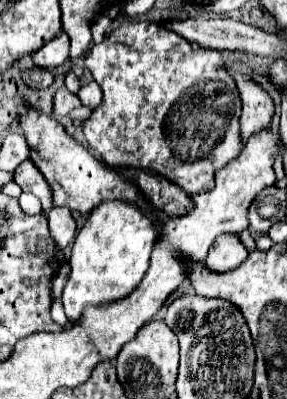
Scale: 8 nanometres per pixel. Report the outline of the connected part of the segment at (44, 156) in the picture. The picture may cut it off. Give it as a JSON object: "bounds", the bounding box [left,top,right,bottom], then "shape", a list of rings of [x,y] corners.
{"bounds":[19,108,151,214],"shape":[[[29,108],[27,114],[19,116],[19,128],[25,134],[25,140],[31,148],[31,160],[41,170],[45,180],[53,190],[53,204],[67,206],[71,210],[89,214],[97,204],[105,200],[125,200],[137,204],[141,210],[151,210],[149,204],[141,198],[137,188],[119,176],[111,166],[101,164],[85,146],[77,144],[65,128],[45,112]]]}

